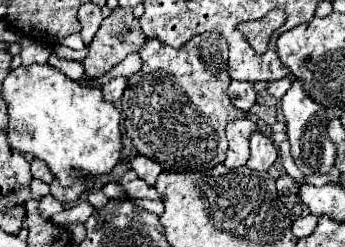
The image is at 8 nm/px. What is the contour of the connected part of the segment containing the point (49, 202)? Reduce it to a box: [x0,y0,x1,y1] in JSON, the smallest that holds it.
[38,195,64,219]

